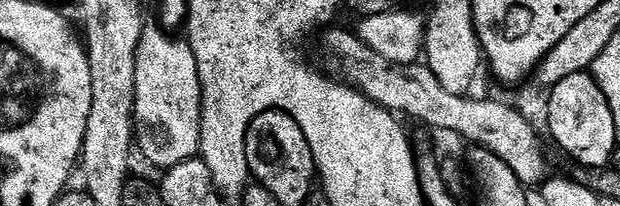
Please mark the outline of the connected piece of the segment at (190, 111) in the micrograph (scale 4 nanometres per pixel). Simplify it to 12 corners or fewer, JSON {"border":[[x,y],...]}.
{"border":[[144,23],[135,114],[166,170],[199,156],[203,91],[186,39]]}

